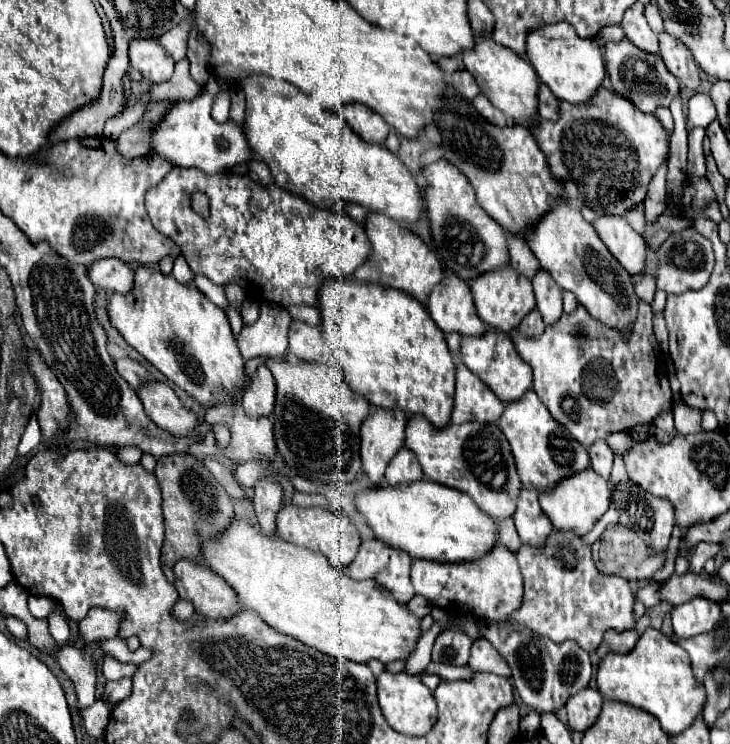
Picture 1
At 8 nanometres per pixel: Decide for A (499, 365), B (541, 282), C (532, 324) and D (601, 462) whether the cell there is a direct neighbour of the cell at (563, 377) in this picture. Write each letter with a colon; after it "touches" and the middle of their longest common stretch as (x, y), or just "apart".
A: touches (522, 358)
B: touches (555, 320)
C: touches (531, 336)
D: touches (596, 440)

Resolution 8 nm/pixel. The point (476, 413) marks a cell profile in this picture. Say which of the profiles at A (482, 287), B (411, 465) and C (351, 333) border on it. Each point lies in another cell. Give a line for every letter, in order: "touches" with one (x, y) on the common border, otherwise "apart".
A: apart
B: apart
C: touches (454, 394)

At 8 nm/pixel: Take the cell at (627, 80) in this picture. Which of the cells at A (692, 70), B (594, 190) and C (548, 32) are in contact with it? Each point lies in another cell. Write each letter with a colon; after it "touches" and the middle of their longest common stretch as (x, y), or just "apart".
A: touches (670, 70)
B: touches (631, 102)
C: touches (604, 61)

